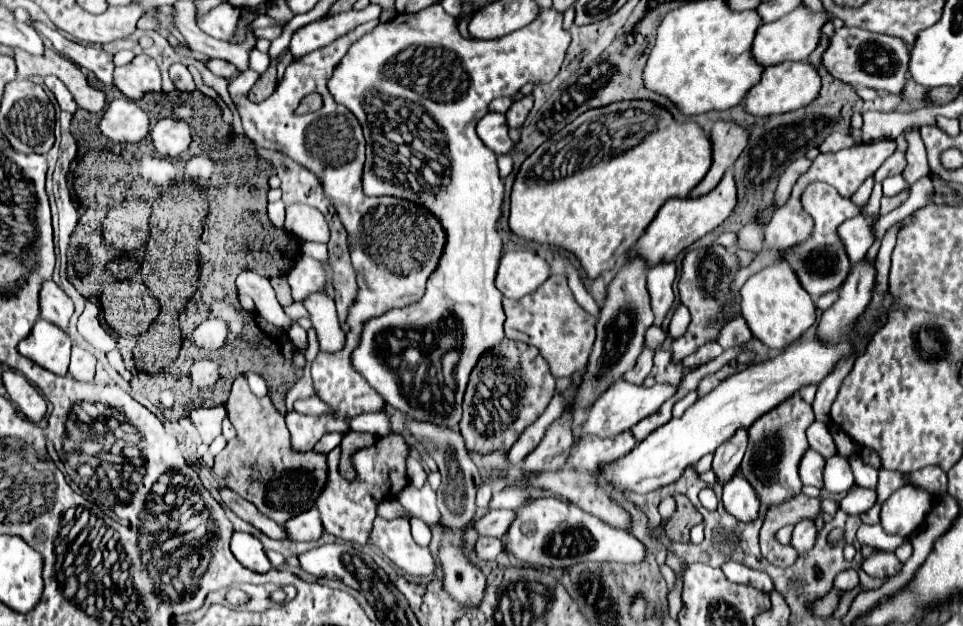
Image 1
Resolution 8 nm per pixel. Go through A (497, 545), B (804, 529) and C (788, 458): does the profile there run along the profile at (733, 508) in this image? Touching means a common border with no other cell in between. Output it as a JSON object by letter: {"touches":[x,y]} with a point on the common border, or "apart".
{"A":"apart","B":"apart","C":{"touches":[750,487]}}

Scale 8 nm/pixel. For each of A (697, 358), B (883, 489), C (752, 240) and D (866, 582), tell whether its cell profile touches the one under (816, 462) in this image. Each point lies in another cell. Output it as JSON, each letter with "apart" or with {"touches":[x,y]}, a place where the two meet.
{"A":"apart","B":"apart","C":"apart","D":"apart"}

